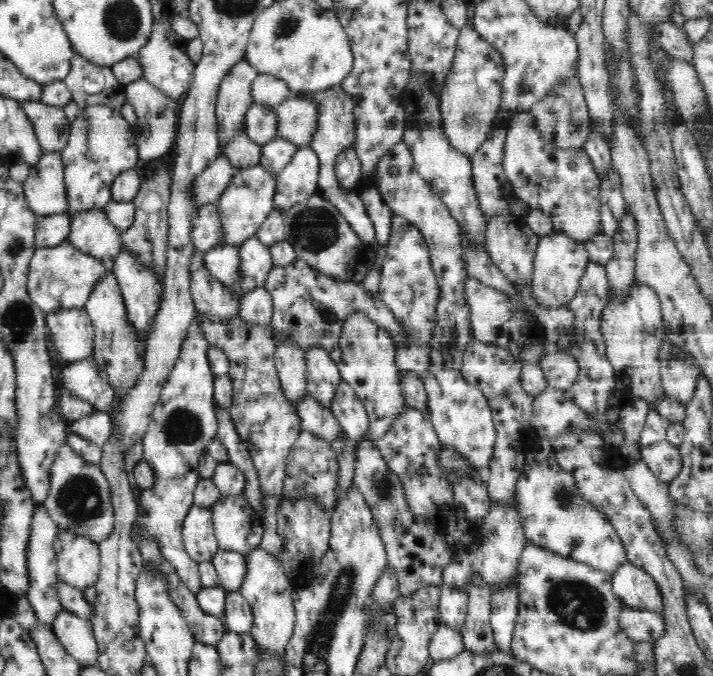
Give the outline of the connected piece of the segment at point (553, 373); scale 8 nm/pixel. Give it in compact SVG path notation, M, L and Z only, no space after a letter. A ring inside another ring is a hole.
M552 350L541 358L541 367L548 388L568 392L575 383L579 366L573 356L564 350Z

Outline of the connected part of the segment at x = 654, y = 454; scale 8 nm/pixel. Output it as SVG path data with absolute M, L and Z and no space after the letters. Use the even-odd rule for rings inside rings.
M665 440L641 449L643 462L662 482L670 484L680 474L683 463L680 450Z

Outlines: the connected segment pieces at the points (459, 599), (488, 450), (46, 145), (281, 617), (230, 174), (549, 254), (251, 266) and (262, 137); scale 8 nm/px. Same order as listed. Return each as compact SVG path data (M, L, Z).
M441 586L439 598L439 613L441 622L460 632L464 628L464 620L468 614L468 592L457 588Z
M434 360L423 379L428 396L429 419L442 445L456 449L472 467L489 468L496 452L497 431L488 400L481 390L466 382L460 370L445 368Z
M41 101L20 103L28 119L32 121L34 132L42 151L61 151L69 141L71 121L63 107L47 105Z
M256 548L245 557L247 576L239 590L250 603L254 615L250 633L261 650L267 650L271 656L284 656L286 645L295 631L295 612L291 597L293 585L274 555Z
M219 155L202 174L196 176L192 182L192 193L194 193L195 202L199 206L216 203L230 186L234 176L238 174L239 167L230 164L230 161Z
M552 232L548 236L540 236L533 260L532 293L536 303L542 307L561 307L574 298L580 279L588 266L590 257L585 245L568 238L563 232Z
M256 235L253 237L247 238L242 244L239 244L240 247L240 281L239 284L234 284L232 287L226 286L226 289L230 291L230 295L236 297L236 301L241 299L242 295L245 295L247 292L254 290L258 287L264 287L266 282L267 274L272 270L272 267L275 265L269 245L262 243Z
M252 102L244 118L244 133L260 146L277 137L278 117L273 108Z

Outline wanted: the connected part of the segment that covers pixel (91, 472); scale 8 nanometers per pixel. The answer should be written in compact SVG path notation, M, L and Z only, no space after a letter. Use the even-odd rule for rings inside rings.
M65 443L51 467L51 484L44 504L49 516L60 530L74 532L100 544L112 534L115 521L112 493L106 476L99 465L88 464Z

